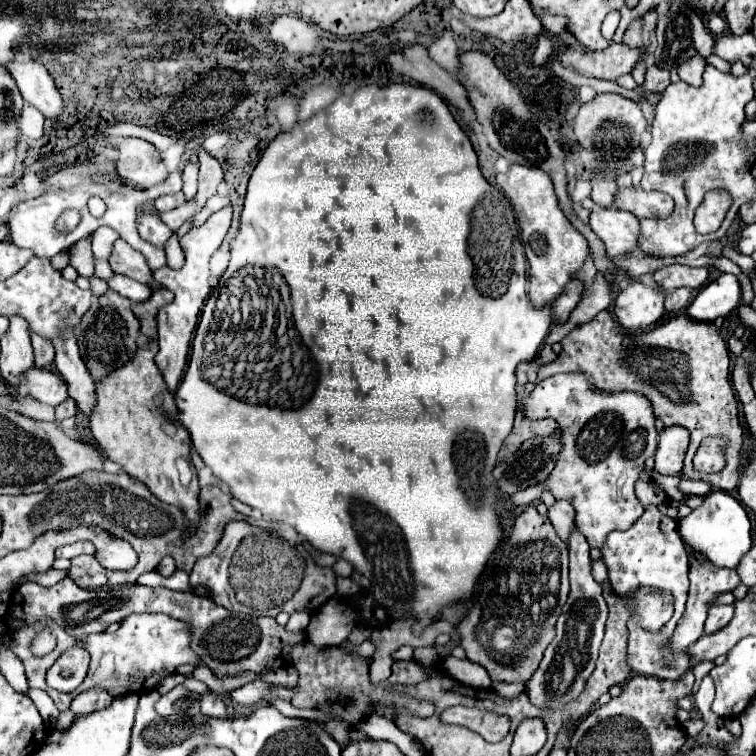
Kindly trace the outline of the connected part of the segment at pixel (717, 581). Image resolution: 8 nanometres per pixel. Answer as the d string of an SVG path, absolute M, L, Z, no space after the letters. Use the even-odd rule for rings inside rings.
M697 558L691 564L689 570L689 580L691 580L691 590L689 590L689 600L685 606L685 612L671 636L671 640L667 642L667 646L671 648L671 652L683 652L687 650L691 644L695 644L701 636L703 636L703 624L707 618L707 610L709 610L709 602L719 594L719 592L731 592L735 586L739 586L739 576L735 570L729 568L717 568L715 564L711 564L705 558Z

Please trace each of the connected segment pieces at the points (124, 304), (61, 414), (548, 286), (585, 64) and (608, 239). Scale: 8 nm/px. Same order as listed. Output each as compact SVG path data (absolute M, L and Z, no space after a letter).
M107 290L101 298L95 298L95 304L85 312L83 324L79 324L77 344L81 350L81 358L87 364L91 376L95 380L103 380L113 370L125 366L135 350L139 336L139 320L131 312L131 300L119 296L113 290Z
M68 397L68 399L65 402L56 407L55 415L58 420L64 420L66 418L74 416L76 410L77 406L74 400Z
M513 164L509 172L497 176L497 186L511 202L521 228L521 240L529 260L529 298L535 308L553 304L565 290L565 284L583 268L589 254L587 240L563 216L551 188L551 178L539 172L539 168Z
M611 44L607 50L587 52L587 54L581 52L579 48L561 46L557 56L563 64L571 64L575 72L583 76L615 80L617 76L629 74L633 70L641 52L629 48L627 44Z
M599 208L591 210L589 224L593 232L607 246L607 254L617 258L627 252L633 252L639 242L639 220L631 212L617 208Z

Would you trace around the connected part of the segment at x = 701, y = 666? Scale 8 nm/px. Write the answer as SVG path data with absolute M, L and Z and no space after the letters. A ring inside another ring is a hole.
M703 661L694 666L693 673L695 676L695 682L693 685L693 694L695 694L695 692L698 691L702 679L704 678L706 674L710 672L710 670L714 666L715 666L715 663L711 661Z

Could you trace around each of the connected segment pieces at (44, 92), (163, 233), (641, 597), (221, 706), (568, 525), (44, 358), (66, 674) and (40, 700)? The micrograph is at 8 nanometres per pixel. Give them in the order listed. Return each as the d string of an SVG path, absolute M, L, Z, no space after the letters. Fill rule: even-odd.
M19 56L9 64L9 72L15 78L25 102L35 106L45 118L59 118L63 110L63 98L39 60L33 60L31 56Z
M141 214L139 216L139 234L153 246L159 246L159 248L165 248L167 240L171 238L171 230L161 222L159 216L155 214Z
M641 588L635 598L639 624L647 630L659 630L673 616L673 596L661 588Z
M203 694L203 698L201 698L201 714L209 716L209 718L227 718L229 716L225 702L217 694Z
M557 500L551 508L549 508L549 520L557 530L557 536L567 542L569 534L575 528L575 510L571 508L571 504L567 504L565 500Z
M31 336L31 346L35 350L35 366L49 368L53 364L53 358L55 358L53 346L47 344L47 340L43 340L41 336Z
M71 648L63 656L59 656L59 660L49 668L47 684L51 688L71 692L83 682L87 666L89 666L87 652L83 648Z
M31 688L31 690L27 692L27 696L35 702L35 706L37 706L37 710L41 712L45 724L47 724L49 728L55 728L55 722L57 722L57 718L59 718L59 710L57 710L57 706L53 704L53 700L49 698L49 694L43 692L43 690Z

